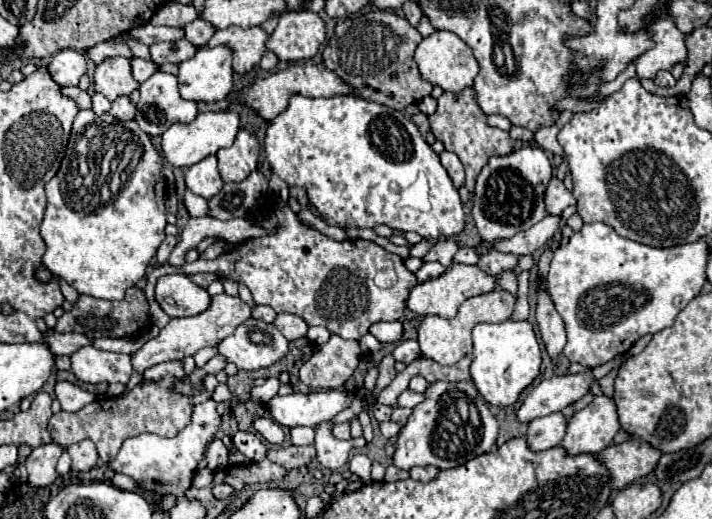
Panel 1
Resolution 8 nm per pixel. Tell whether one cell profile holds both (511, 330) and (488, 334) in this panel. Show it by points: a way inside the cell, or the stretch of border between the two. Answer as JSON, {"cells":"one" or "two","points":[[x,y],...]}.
{"cells":"one","points":[[487,340]]}

